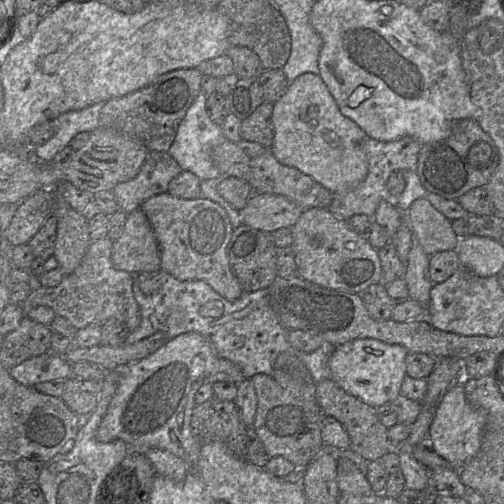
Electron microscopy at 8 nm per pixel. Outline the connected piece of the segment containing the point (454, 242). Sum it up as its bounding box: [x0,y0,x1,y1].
[406,199,460,257]

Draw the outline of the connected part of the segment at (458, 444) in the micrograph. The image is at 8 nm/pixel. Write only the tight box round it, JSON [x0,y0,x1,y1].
[428,381,485,474]

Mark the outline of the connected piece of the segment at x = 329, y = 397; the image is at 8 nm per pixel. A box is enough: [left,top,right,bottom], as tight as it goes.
[316,378,400,462]

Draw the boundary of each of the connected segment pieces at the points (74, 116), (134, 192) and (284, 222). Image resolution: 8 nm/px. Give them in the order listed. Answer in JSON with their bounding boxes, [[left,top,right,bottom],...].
[[31,103,103,162],[112,152,181,214],[239,193,303,233]]

